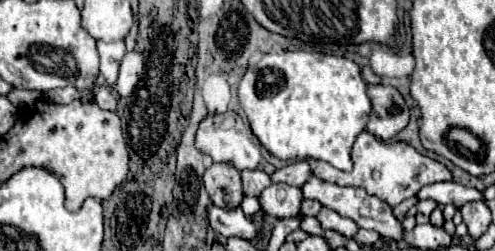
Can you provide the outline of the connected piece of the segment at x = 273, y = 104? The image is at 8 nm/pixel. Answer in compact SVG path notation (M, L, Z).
M282 51L266 53L258 69L248 69L238 85L240 105L250 121L252 133L260 143L278 159L320 159L342 171L352 171L350 149L358 133L366 129L370 115L370 99L366 95L366 83L360 75L360 67L346 57L308 53L308 51Z

